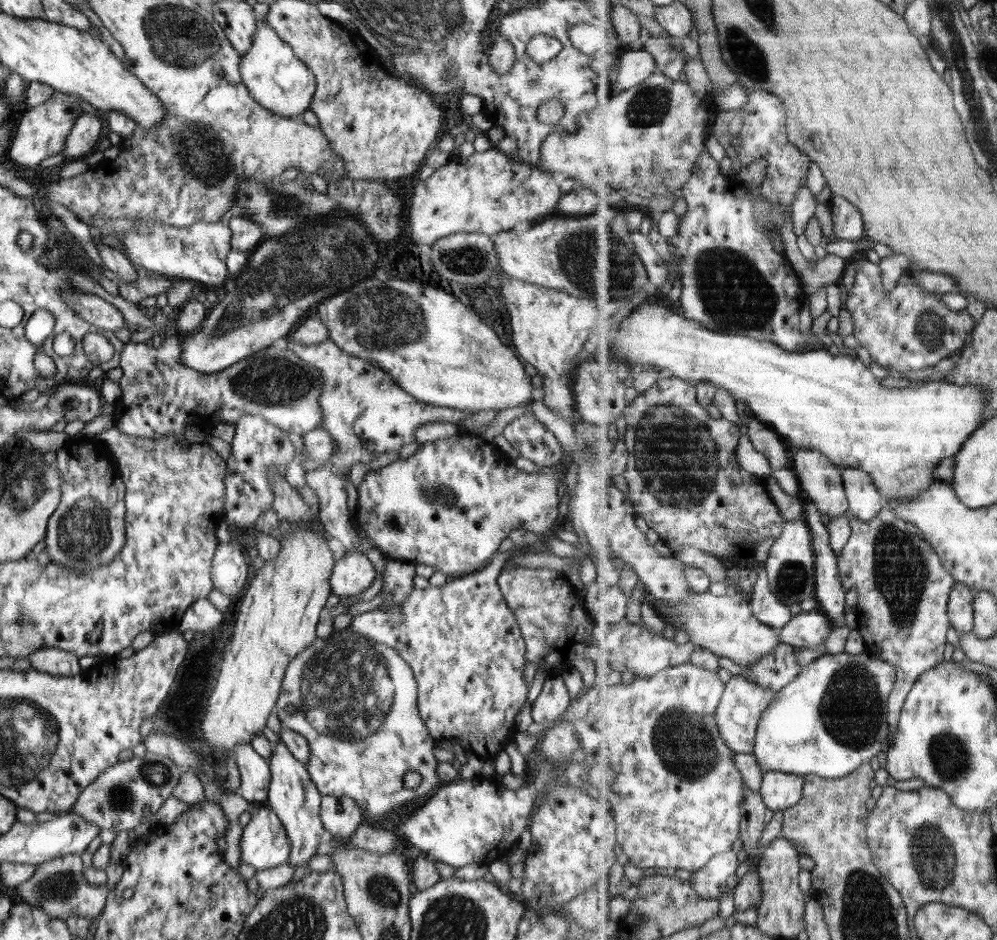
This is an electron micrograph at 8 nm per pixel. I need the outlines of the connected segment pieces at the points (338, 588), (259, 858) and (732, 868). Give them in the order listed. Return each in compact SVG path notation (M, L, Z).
M361 552L346 554L331 570L331 592L338 597L360 594L370 588L377 573L377 563L372 564L368 555Z
M268 806L252 813L252 819L243 828L239 846L241 860L256 871L286 863L292 848L283 823Z
M734 850L715 856L708 866L693 871L690 882L704 898L720 898L728 891L735 892L740 882L740 856Z

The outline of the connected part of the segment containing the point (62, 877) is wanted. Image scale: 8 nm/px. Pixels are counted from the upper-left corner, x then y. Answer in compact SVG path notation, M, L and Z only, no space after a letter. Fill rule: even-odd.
M81 853L66 854L60 858L54 858L50 862L36 865L34 876L26 882L14 887L16 890L15 901L22 901L32 906L42 907L48 915L54 918L66 920L72 914L90 919L98 917L106 904L108 883L104 888L91 886L84 878L84 866L82 866Z

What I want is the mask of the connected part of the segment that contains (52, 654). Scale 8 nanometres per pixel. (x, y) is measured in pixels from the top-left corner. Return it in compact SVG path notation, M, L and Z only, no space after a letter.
M40 648L30 654L32 668L60 677L74 677L83 669L78 663L79 658L70 652L58 648Z

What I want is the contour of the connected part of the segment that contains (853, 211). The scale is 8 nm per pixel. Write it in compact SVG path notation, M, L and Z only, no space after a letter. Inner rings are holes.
M836 194L829 206L833 212L837 238L855 242L865 239L865 215L854 202Z

